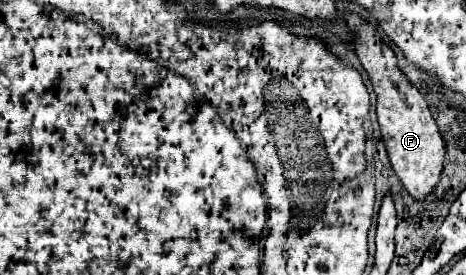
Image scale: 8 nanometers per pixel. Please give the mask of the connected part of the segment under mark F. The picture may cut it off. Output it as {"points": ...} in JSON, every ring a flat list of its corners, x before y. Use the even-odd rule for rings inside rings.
{"points":[[353,17,347,21,349,29,355,33,355,51,357,57,367,71,373,91,377,95,377,121,381,129,383,143,387,147,389,163,397,173,399,181,407,189,407,193,415,201,423,201,433,193,439,183,445,159,445,143,439,135,437,123,429,113,425,97,405,79,405,75,397,69,397,57,393,49,381,41,379,31,373,25,367,25,361,17]]}

